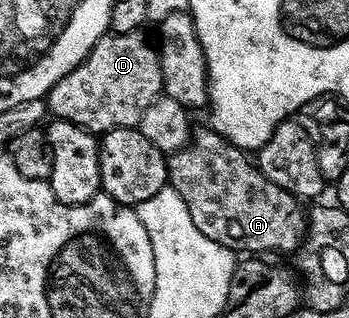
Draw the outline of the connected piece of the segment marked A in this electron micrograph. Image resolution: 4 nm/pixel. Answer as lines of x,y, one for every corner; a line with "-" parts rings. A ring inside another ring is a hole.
196,129
187,141
186,146
175,151
167,158
168,183
179,193
181,200
189,208
189,216
197,228
197,232
205,232
209,240
217,240
217,244
228,246
236,252
246,252
251,256
266,255
266,250
280,250
290,255
298,250
299,243
305,234
305,210
302,210
300,199
285,188
273,184
259,171
258,165
251,162
246,153
221,137
216,130

